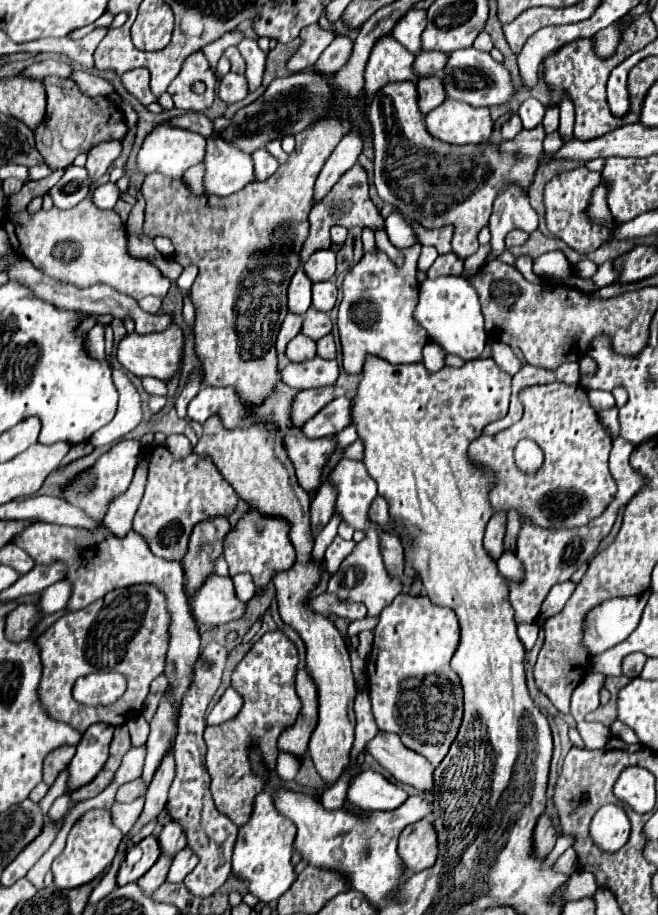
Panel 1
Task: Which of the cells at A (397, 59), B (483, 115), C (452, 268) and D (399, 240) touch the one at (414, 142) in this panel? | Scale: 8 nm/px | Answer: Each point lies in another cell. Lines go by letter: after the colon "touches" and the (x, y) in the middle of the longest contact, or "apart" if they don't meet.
A: touches (387, 84)
B: touches (447, 142)
C: touches (458, 256)
D: touches (402, 215)

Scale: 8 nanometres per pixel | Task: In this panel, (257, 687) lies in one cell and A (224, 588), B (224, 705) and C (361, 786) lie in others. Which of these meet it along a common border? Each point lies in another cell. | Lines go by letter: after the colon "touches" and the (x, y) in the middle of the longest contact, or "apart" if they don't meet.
A: apart
B: touches (236, 713)
C: apart

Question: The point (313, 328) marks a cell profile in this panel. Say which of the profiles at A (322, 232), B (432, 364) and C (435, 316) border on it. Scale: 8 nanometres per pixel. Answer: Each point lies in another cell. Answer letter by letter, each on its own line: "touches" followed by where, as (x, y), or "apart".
A: apart
B: apart
C: apart

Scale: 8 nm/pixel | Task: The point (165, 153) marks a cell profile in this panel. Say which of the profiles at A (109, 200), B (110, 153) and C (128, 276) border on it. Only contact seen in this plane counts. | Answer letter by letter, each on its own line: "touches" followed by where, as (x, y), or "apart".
A: apart
B: apart
C: apart

